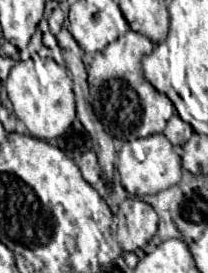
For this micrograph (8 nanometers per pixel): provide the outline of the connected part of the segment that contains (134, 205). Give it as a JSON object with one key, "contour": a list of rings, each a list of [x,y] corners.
{"contour":[[[132,196],[126,198],[118,208],[118,242],[124,252],[134,252],[138,248],[144,248],[152,236],[158,232],[158,214],[154,208]]]}

